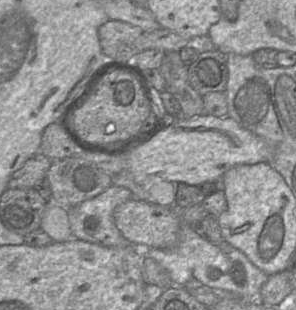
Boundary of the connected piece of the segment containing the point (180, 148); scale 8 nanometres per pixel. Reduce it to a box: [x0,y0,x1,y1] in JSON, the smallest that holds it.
[120,114,274,190]

